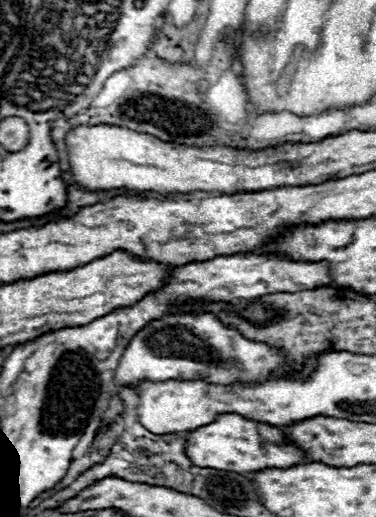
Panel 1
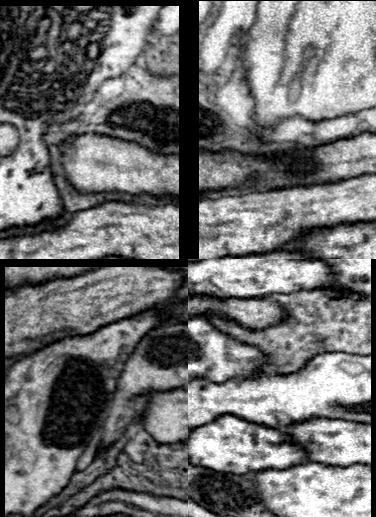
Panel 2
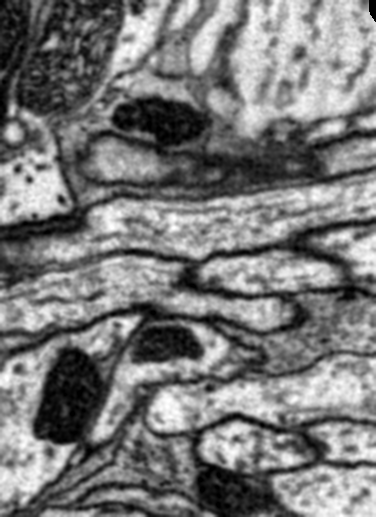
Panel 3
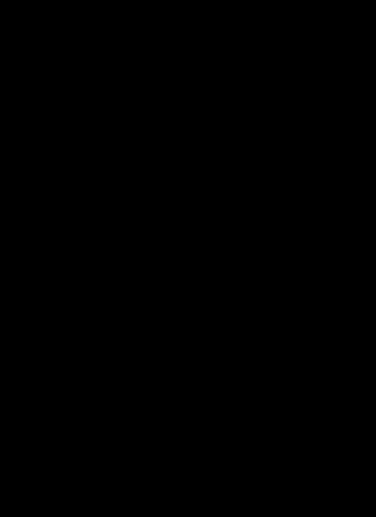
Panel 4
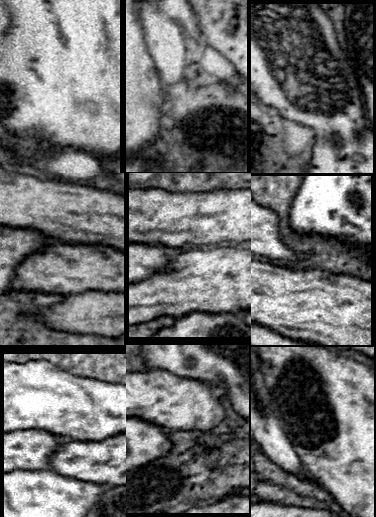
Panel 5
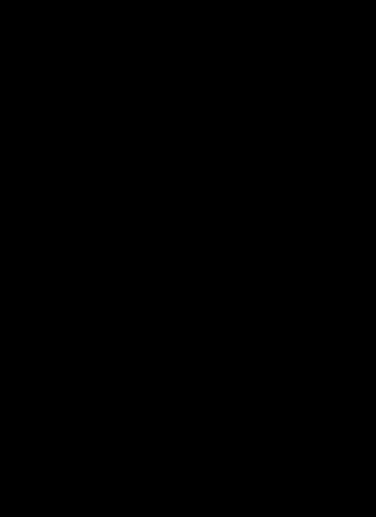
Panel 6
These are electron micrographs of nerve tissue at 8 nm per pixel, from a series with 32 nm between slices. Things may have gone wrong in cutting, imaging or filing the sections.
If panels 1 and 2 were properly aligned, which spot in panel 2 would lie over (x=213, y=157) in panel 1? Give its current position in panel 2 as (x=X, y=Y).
(x=224, y=158)

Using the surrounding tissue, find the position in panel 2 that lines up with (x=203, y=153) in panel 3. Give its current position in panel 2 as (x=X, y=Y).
(x=214, y=154)

